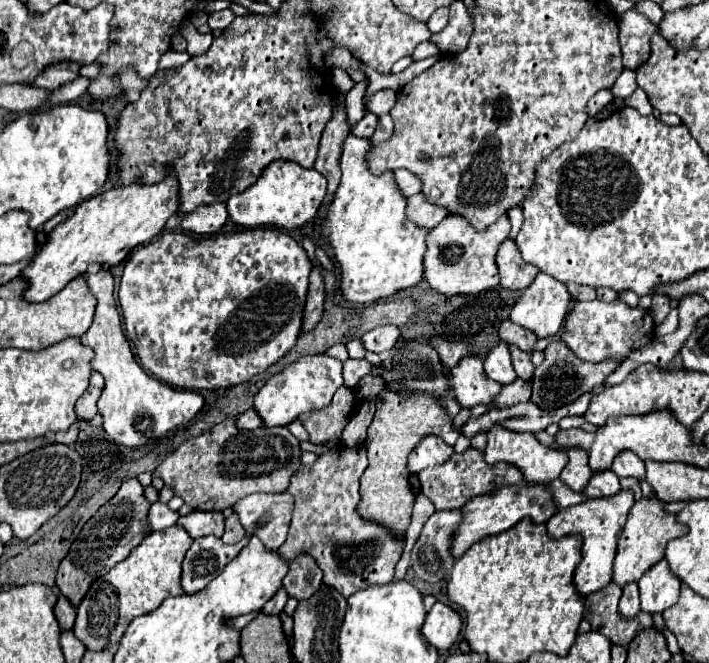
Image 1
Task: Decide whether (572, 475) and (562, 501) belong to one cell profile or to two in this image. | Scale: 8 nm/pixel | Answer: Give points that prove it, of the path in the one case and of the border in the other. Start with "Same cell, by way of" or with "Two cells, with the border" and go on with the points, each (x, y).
Two cells, with the border (559, 478), (560, 481), (564, 483), (564, 485), (567, 486), (567, 488), (572, 489), (572, 491), (575, 491), (576, 493), (583, 492)

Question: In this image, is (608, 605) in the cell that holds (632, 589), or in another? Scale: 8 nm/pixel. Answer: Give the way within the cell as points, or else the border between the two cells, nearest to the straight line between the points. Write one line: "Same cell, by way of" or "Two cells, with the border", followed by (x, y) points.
Two cells, with the border (622, 588), (621, 599), (618, 605), (620, 615), (624, 619), (630, 620), (634, 619), (641, 611)

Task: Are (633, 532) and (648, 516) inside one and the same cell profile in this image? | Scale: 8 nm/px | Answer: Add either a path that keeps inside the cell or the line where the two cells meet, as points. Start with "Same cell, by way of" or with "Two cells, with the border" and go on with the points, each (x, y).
Same cell, by way of (636, 520)

